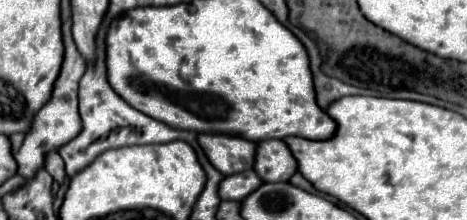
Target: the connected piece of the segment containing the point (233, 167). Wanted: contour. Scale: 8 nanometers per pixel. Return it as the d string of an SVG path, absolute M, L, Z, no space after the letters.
M200 134L198 142L210 158L212 166L218 168L224 176L254 168L256 142L246 142L246 138L226 134Z

